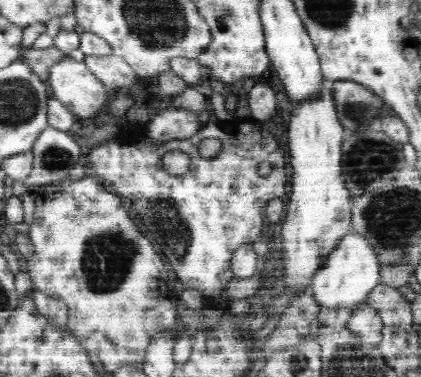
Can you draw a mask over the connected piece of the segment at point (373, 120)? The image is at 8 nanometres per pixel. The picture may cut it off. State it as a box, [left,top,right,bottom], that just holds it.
[333,80,390,135]

